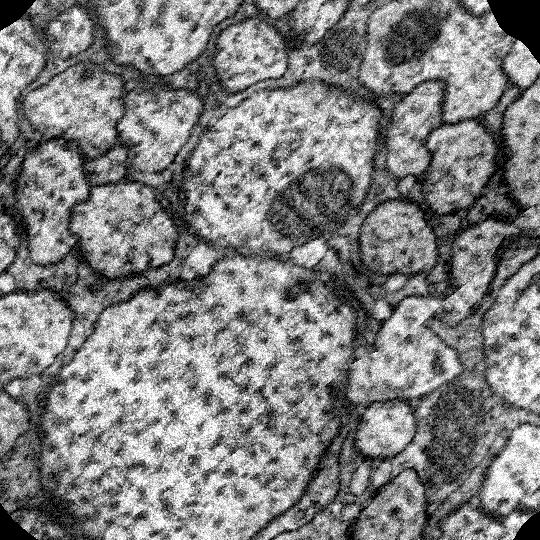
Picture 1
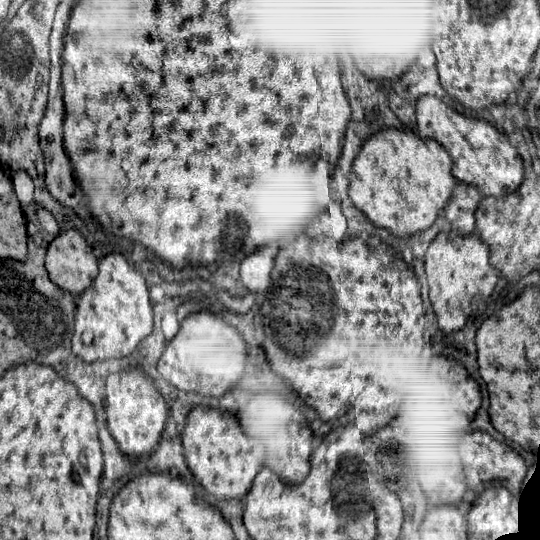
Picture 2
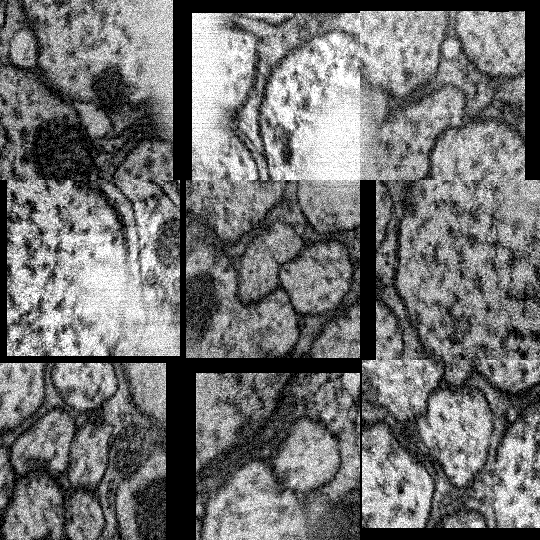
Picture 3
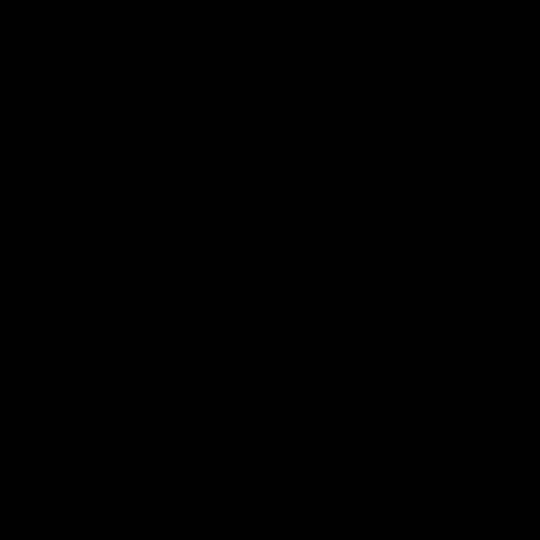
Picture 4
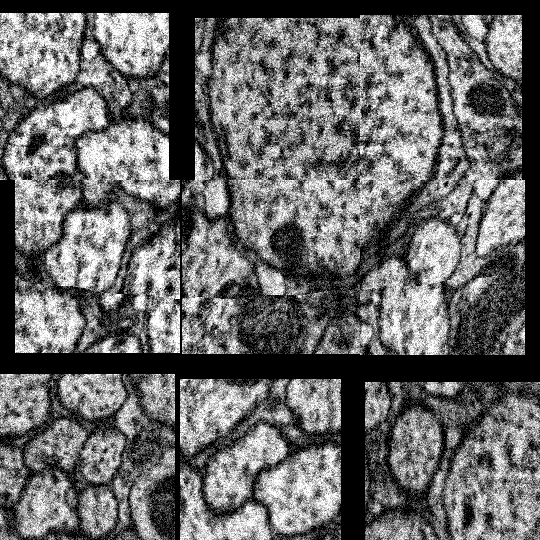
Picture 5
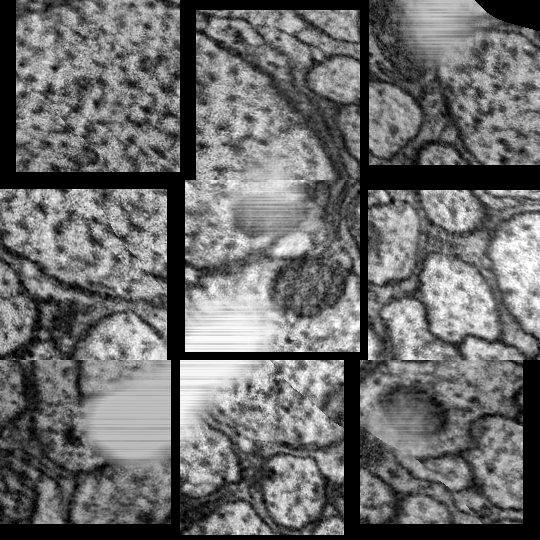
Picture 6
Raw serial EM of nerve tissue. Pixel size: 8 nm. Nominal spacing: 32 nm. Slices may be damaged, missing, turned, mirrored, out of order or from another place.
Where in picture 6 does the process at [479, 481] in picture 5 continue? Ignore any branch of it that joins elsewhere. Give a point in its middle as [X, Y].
[517, 109]

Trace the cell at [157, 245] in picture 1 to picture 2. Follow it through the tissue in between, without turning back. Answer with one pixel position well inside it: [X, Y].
[401, 182]

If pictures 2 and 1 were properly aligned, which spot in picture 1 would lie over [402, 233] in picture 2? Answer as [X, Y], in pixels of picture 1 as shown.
[163, 201]

